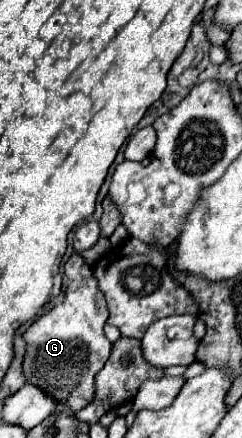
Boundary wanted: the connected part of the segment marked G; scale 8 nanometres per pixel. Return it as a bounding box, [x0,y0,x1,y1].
[23,254,111,412]

